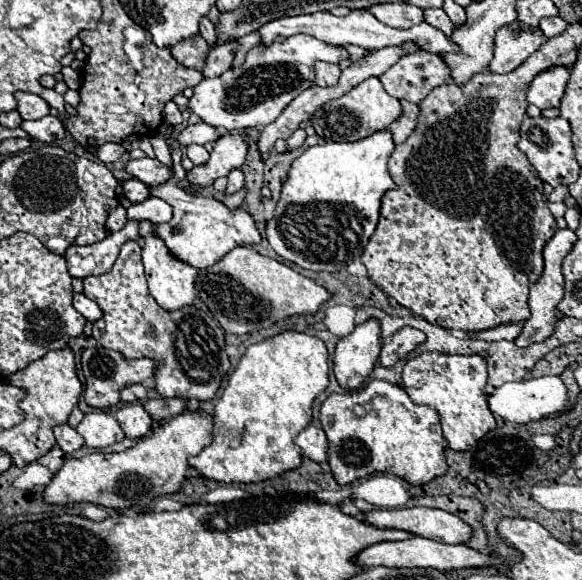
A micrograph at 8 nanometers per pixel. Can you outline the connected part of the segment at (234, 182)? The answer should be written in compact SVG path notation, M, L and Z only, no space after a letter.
M232 169L228 173L228 185L226 185L226 193L234 193L244 185L244 173L240 169Z

